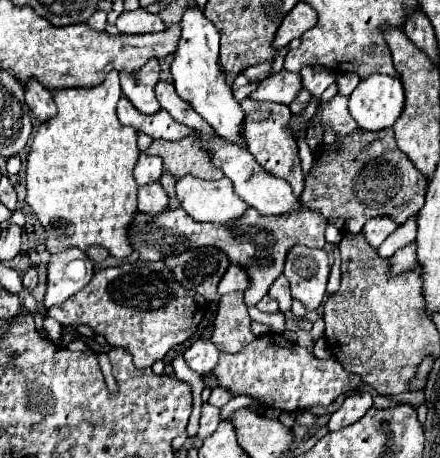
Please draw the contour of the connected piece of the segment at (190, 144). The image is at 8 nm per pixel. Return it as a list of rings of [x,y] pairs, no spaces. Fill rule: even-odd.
[[[186,137],[178,141],[166,141],[166,139],[154,139],[152,145],[144,151],[148,155],[160,155],[164,159],[164,175],[160,179],[162,189],[170,197],[170,209],[180,207],[176,199],[174,185],[184,175],[194,175],[204,181],[222,179],[224,175],[220,169],[216,169],[210,161],[210,155],[198,145],[196,139]]]

